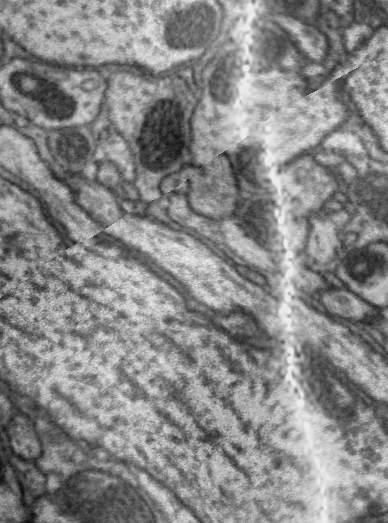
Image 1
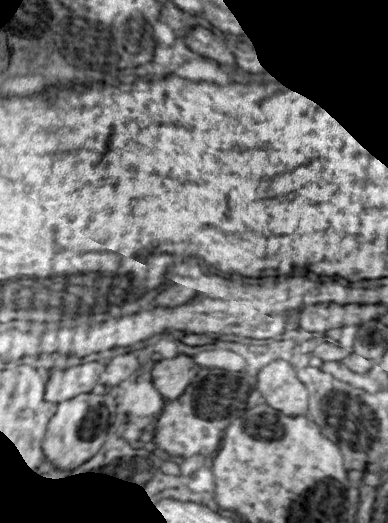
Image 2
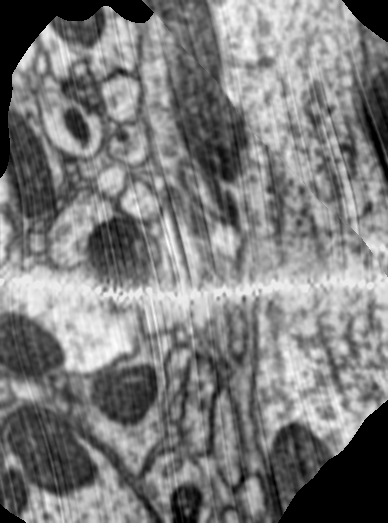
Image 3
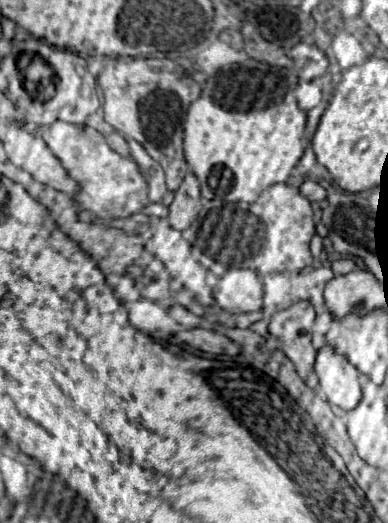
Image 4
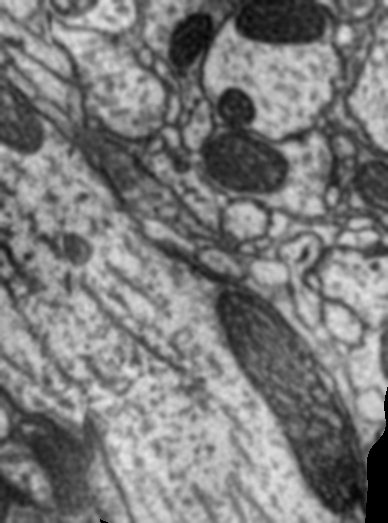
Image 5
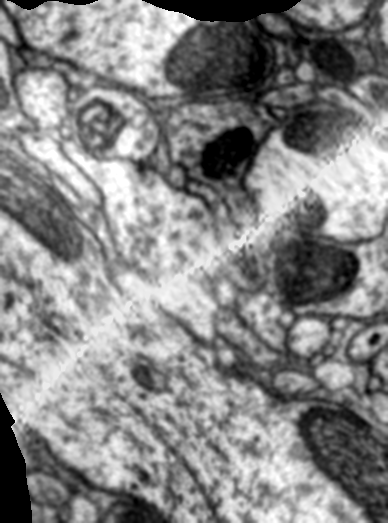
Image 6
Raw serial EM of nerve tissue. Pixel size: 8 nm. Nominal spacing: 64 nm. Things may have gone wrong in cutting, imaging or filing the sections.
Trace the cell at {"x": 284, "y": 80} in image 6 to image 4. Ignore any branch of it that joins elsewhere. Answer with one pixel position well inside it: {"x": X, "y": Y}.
{"x": 233, "y": 39}

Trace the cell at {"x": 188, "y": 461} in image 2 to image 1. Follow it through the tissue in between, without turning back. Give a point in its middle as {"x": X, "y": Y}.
{"x": 326, "y": 158}

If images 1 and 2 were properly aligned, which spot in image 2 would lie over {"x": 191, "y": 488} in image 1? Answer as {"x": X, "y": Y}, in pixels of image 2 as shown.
{"x": 67, "y": 122}

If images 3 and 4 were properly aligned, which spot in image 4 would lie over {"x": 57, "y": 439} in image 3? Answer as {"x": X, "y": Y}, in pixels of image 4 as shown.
{"x": 165, "y": 34}

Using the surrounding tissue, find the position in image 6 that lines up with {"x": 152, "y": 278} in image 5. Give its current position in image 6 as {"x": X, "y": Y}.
{"x": 228, "y": 408}

